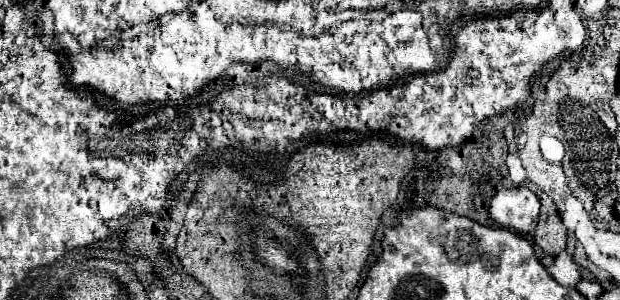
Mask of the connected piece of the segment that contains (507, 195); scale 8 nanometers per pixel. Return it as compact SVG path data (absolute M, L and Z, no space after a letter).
M519 186L499 190L491 200L489 214L497 224L511 228L513 232L531 234L537 226L539 206L541 202L537 194L527 186Z

